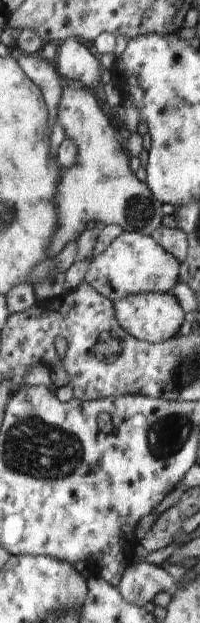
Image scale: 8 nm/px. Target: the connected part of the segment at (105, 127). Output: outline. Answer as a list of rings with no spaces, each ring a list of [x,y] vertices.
[[[70,81],[63,82],[63,91],[62,91],[62,99],[60,99],[60,105],[58,105],[58,120],[57,122],[62,125],[62,129],[64,129],[64,135],[66,138],[71,138],[76,143],[76,147],[78,147],[78,155],[76,155],[76,161],[74,161],[74,165],[68,168],[62,168],[62,179],[60,183],[58,183],[58,193],[56,193],[56,207],[58,207],[58,231],[54,233],[53,240],[50,241],[50,249],[48,249],[49,259],[56,258],[66,247],[67,244],[72,242],[72,239],[79,239],[81,234],[85,231],[87,226],[102,224],[103,226],[116,224],[119,225],[124,232],[137,232],[142,233],[142,235],[151,236],[158,227],[162,226],[162,221],[164,218],[164,213],[162,212],[163,204],[158,201],[158,199],[154,199],[152,193],[150,193],[150,189],[146,183],[140,182],[135,174],[131,171],[129,167],[130,157],[125,155],[120,143],[117,141],[115,135],[115,129],[111,126],[110,121],[107,119],[106,115],[102,113],[102,107],[97,101],[97,97],[93,94],[92,90],[89,90],[86,87],[83,87],[77,83],[71,83]]]

